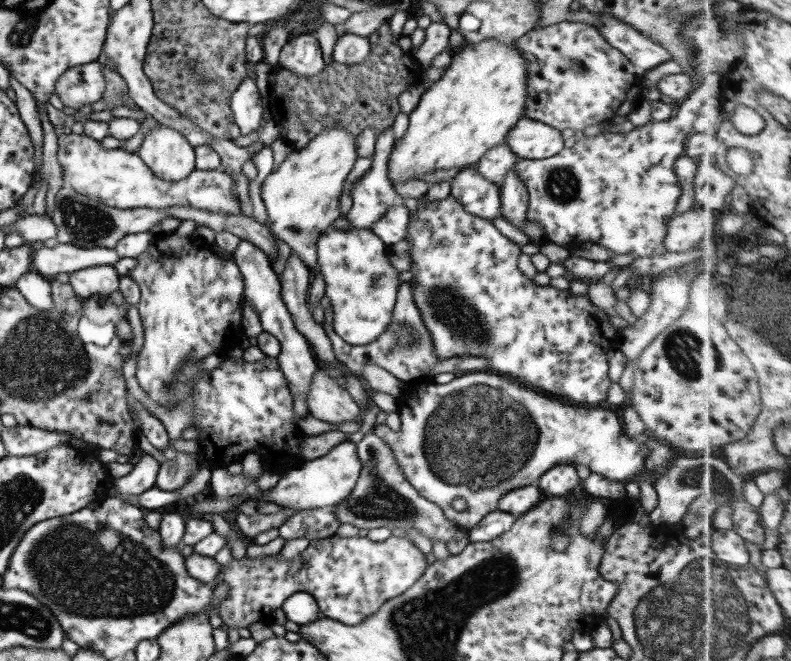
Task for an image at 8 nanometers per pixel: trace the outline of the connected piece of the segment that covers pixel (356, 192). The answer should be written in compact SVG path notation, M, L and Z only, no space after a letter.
M390 127L377 136L375 157L370 170L364 176L361 176L357 182L347 184L345 188L353 198L352 208L345 214L345 217L347 217L354 228L370 230L373 224L376 224L380 217L384 216L396 204L397 193L387 177L388 157L394 145L394 132L392 127Z

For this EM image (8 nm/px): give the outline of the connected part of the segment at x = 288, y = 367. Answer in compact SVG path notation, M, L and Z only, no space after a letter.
M238 240L232 253L233 260L244 278L244 304L258 313L263 332L272 334L281 344L280 354L275 359L288 381L292 397L304 395L307 398L319 362L314 358L308 341L300 335L300 332L296 331L290 311L282 301L280 277L275 274L271 267L272 263L264 251L261 251L249 240Z

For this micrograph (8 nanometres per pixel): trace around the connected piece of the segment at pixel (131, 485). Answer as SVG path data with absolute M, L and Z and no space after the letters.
M144 453L126 476L114 480L115 490L128 495L153 491L160 465L154 456Z

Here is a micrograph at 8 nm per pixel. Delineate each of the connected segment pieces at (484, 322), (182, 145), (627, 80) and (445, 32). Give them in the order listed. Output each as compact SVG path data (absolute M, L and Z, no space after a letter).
M450 194L444 200L437 202L421 202L418 200L418 210L410 215L409 227L407 230L407 238L412 243L412 251L410 258L412 260L411 272L413 278L408 284L412 286L412 294L414 294L414 302L416 308L421 312L422 322L432 336L432 343L435 350L435 355L439 360L451 357L464 356L484 356L490 360L489 365L494 372L500 374L510 374L516 380L528 384L528 386L536 386L544 392L550 392L548 395L558 397L563 402L568 402L574 405L587 405L592 408L598 408L600 404L606 403L608 398L608 390L612 382L608 377L608 360L606 353L612 350L620 350L619 346L624 339L622 334L614 329L611 317L602 311L601 306L590 301L590 298L574 296L570 290L557 290L549 286L537 286L535 283L526 278L520 270L518 270L518 260L521 255L521 246L502 235L491 220L480 218L474 214L468 214L468 211L463 209L463 206Z
M159 123L156 129L146 133L137 153L152 171L152 174L162 180L178 182L195 170L195 148L188 143L180 132Z
M562 21L547 27L538 27L515 41L520 55L526 61L526 102L524 117L543 122L560 131L572 128L584 130L586 126L610 122L614 116L628 116L642 100L642 77L630 60L616 50L598 32L594 25Z
M431 22L425 29L425 39L422 45L413 50L416 62L422 68L429 68L434 58L446 50L449 43L451 28L444 22Z

